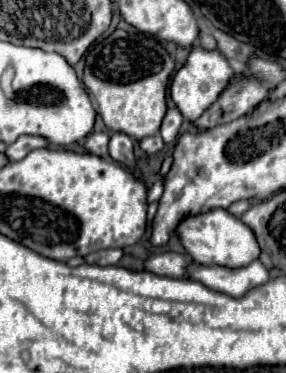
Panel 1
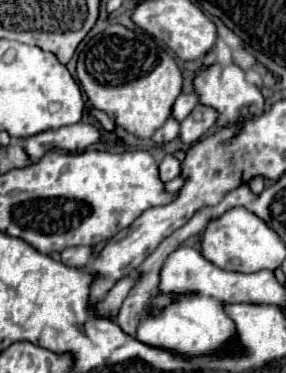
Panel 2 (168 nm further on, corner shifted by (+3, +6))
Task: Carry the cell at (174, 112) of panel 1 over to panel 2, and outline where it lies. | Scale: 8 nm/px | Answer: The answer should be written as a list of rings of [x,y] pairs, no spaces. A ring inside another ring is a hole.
[[[181,94],[181,96],[175,100],[173,108],[171,108],[171,116],[173,116],[177,122],[181,122],[181,120],[185,120],[185,118],[189,116],[189,112],[193,110],[195,104],[197,104],[197,96],[195,96],[195,94]]]

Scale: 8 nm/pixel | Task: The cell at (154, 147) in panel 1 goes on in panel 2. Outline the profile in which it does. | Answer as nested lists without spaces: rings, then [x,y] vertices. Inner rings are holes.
[[[169,118],[155,134],[153,134],[153,142],[155,144],[163,144],[163,142],[171,142],[173,138],[179,136],[179,122],[175,118]]]

